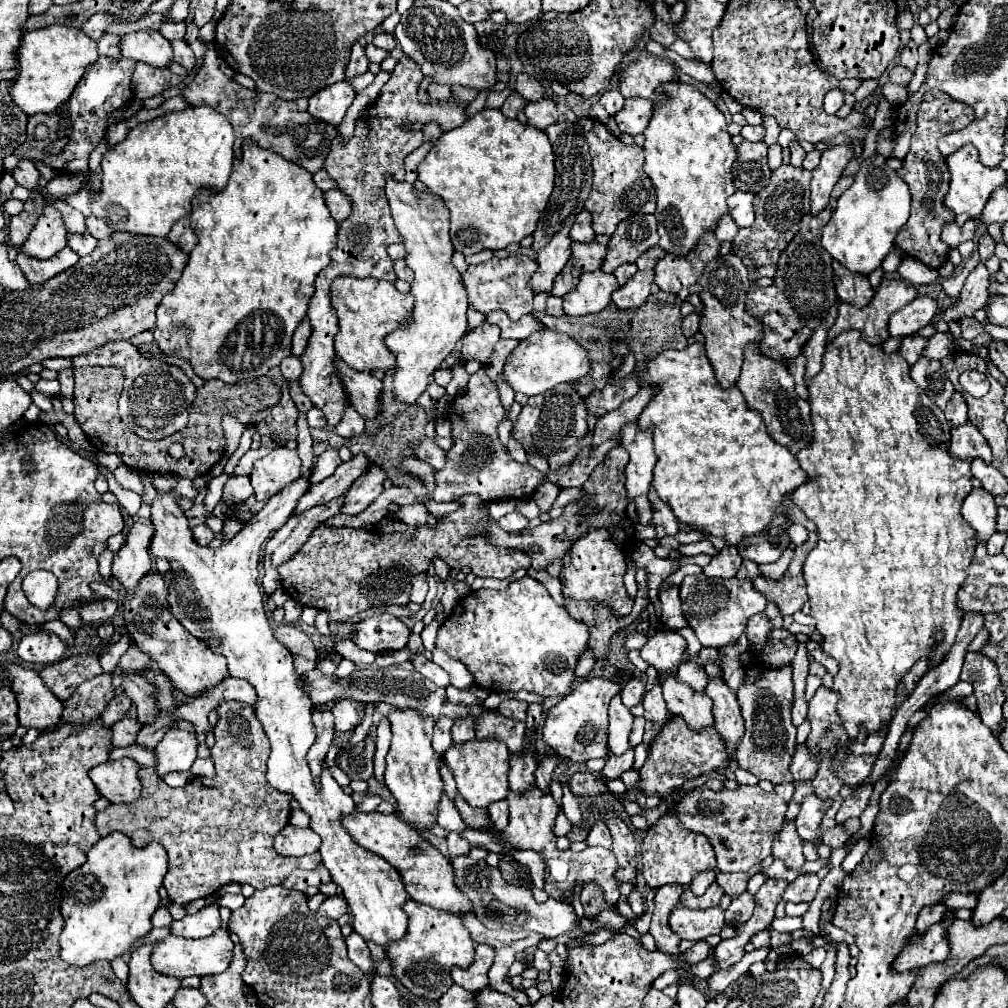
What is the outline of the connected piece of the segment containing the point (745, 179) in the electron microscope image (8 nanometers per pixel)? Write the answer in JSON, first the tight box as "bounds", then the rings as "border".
{"bounds":[732,142,770,192],"border":[[[742,142],[736,152],[736,160],[732,164],[734,186],[744,192],[760,192],[770,180],[770,168],[766,162],[768,146],[764,142]]]}

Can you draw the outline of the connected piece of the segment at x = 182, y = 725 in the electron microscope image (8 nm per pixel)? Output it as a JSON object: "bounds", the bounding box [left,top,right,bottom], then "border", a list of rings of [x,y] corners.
{"bounds":[154,720,196,776],"border":[[[180,720],[176,722],[166,736],[162,738],[162,742],[154,748],[156,758],[158,758],[158,774],[164,776],[168,772],[176,772],[176,770],[190,770],[192,762],[196,760],[196,730],[190,722]]]}

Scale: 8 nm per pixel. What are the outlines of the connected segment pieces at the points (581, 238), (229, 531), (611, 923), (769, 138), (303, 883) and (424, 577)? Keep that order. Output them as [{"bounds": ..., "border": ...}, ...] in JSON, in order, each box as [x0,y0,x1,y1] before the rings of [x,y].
[{"bounds":[570,210,594,242],"border":[[[582,210],[576,216],[576,222],[570,230],[570,238],[574,242],[592,242],[594,240],[594,230],[592,230],[592,216],[588,214],[588,210]]]},{"bounds":[222,518,242,540],"border":[[[230,518],[230,520],[224,520],[224,528],[222,528],[222,536],[224,536],[224,540],[232,540],[238,532],[242,530],[242,524],[238,522],[238,520],[234,520],[234,518]]]},{"bounds":[582,910,630,932],"border":[[[604,910],[600,912],[594,920],[588,920],[584,918],[582,920],[582,926],[584,930],[588,932],[596,932],[596,930],[602,930],[602,928],[622,928],[624,924],[628,924],[630,920],[626,916],[622,916],[620,912],[614,912],[614,910]]]},{"bounds":[764,116,780,146],"border":[[[764,116],[764,128],[766,128],[766,138],[764,138],[764,142],[768,144],[768,146],[772,146],[772,144],[776,144],[778,142],[778,134],[780,134],[780,126],[778,126],[778,122],[772,118],[772,116]]]},{"bounds":[282,866,332,892],"border":[[[322,866],[316,870],[292,870],[290,876],[282,882],[282,886],[302,892],[308,886],[322,886],[326,882],[332,882],[332,878],[330,878],[330,872]]]},{"bounds":[410,572,428,604],"border":[[[422,572],[422,574],[412,578],[412,596],[410,596],[410,600],[416,602],[416,604],[422,604],[424,598],[426,598],[426,592],[428,592],[428,574]]]}]

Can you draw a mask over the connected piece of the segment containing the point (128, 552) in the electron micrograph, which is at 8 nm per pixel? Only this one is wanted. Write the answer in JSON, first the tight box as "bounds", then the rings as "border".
{"bounds":[112,522,152,592],"border":[[[134,522],[126,534],[122,548],[114,554],[112,576],[120,580],[122,590],[134,592],[142,576],[152,568],[148,544],[152,542],[152,524]]]}

